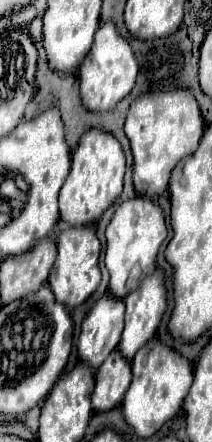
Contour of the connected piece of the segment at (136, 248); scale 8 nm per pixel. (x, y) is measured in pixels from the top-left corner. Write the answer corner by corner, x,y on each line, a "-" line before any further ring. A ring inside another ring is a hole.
136,196
136,198
130,198
130,200
124,200
118,204
108,228
106,228
106,258
104,258
104,264
110,272
110,292
118,298
124,298
128,292
132,292
132,288
136,288
136,284
140,284
140,280
148,274
148,272
154,272
156,268
156,254
158,254
158,248
160,244
166,240
168,236
168,230
166,230
166,220
164,220
164,210
154,204
152,200
148,198
142,198
142,196

